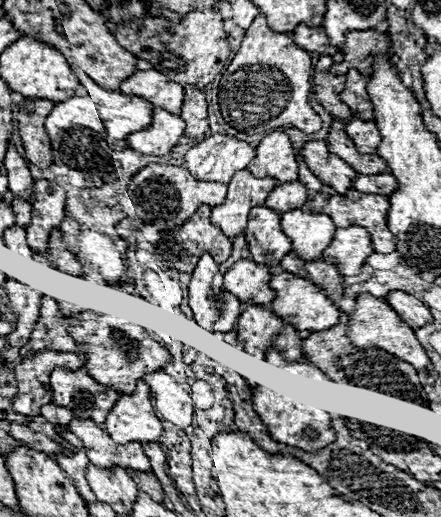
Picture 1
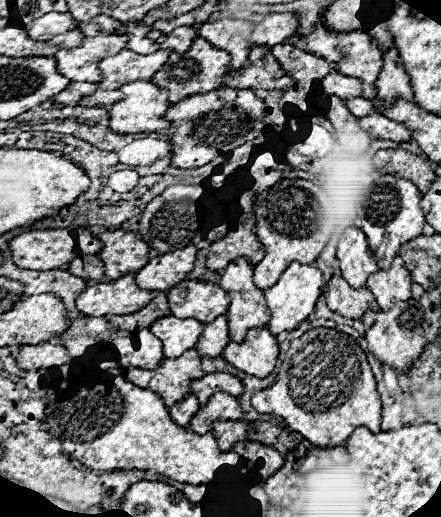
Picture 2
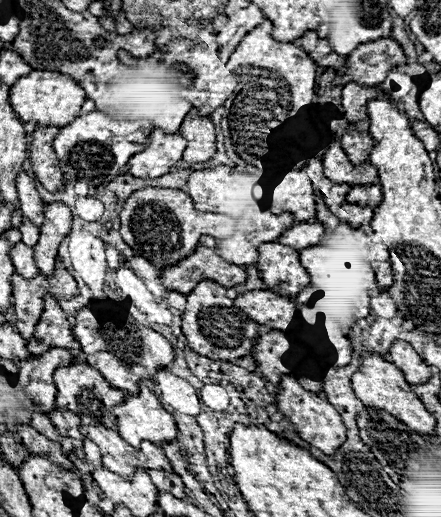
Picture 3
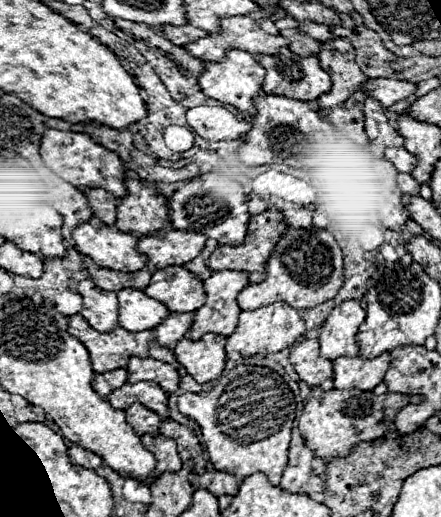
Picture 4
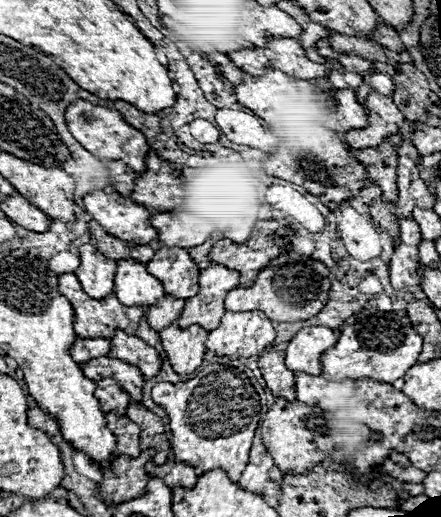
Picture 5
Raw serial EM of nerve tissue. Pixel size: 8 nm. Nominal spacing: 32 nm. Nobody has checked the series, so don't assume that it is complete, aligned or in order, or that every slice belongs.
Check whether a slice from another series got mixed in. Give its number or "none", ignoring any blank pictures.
none

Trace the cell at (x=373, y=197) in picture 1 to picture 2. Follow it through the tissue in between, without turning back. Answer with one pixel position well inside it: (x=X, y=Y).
(x=170, y=381)

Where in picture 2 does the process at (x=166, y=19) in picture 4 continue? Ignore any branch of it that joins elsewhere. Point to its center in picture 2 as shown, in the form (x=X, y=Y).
(x=11, y=87)

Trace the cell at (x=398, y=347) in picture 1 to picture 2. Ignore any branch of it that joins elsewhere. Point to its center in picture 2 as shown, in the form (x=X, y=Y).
(x=37, y=318)

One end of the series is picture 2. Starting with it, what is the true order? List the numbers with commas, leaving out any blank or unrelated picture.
2, 3, 4, 5, 1

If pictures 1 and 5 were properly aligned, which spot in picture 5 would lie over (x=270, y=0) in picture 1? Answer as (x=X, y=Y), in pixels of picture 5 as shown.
(x=231, y=495)

